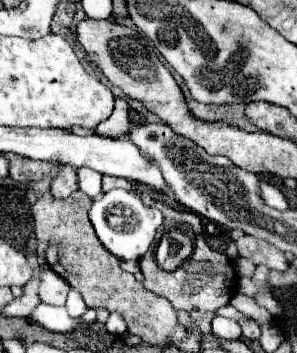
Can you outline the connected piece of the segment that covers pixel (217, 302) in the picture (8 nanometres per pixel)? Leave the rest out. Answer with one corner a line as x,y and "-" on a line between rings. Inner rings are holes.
194,243
194,253
176,271
160,269
154,259
154,251
148,251
146,257
140,259
140,269
144,273
144,287
168,299
174,309
188,311
194,323
198,325
200,333
210,333
210,323
216,317
216,311
230,303
234,295
234,285
238,281
228,255
212,251
206,243

